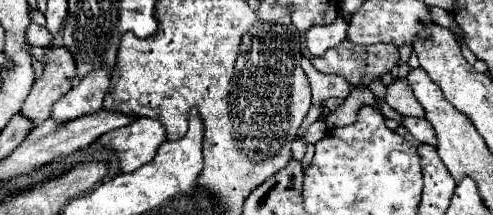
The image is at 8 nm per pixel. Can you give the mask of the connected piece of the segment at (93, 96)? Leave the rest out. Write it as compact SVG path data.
M92 72L88 74L80 86L70 88L54 106L50 112L50 118L54 122L72 122L80 116L94 114L102 108L104 94L110 86L108 72Z

